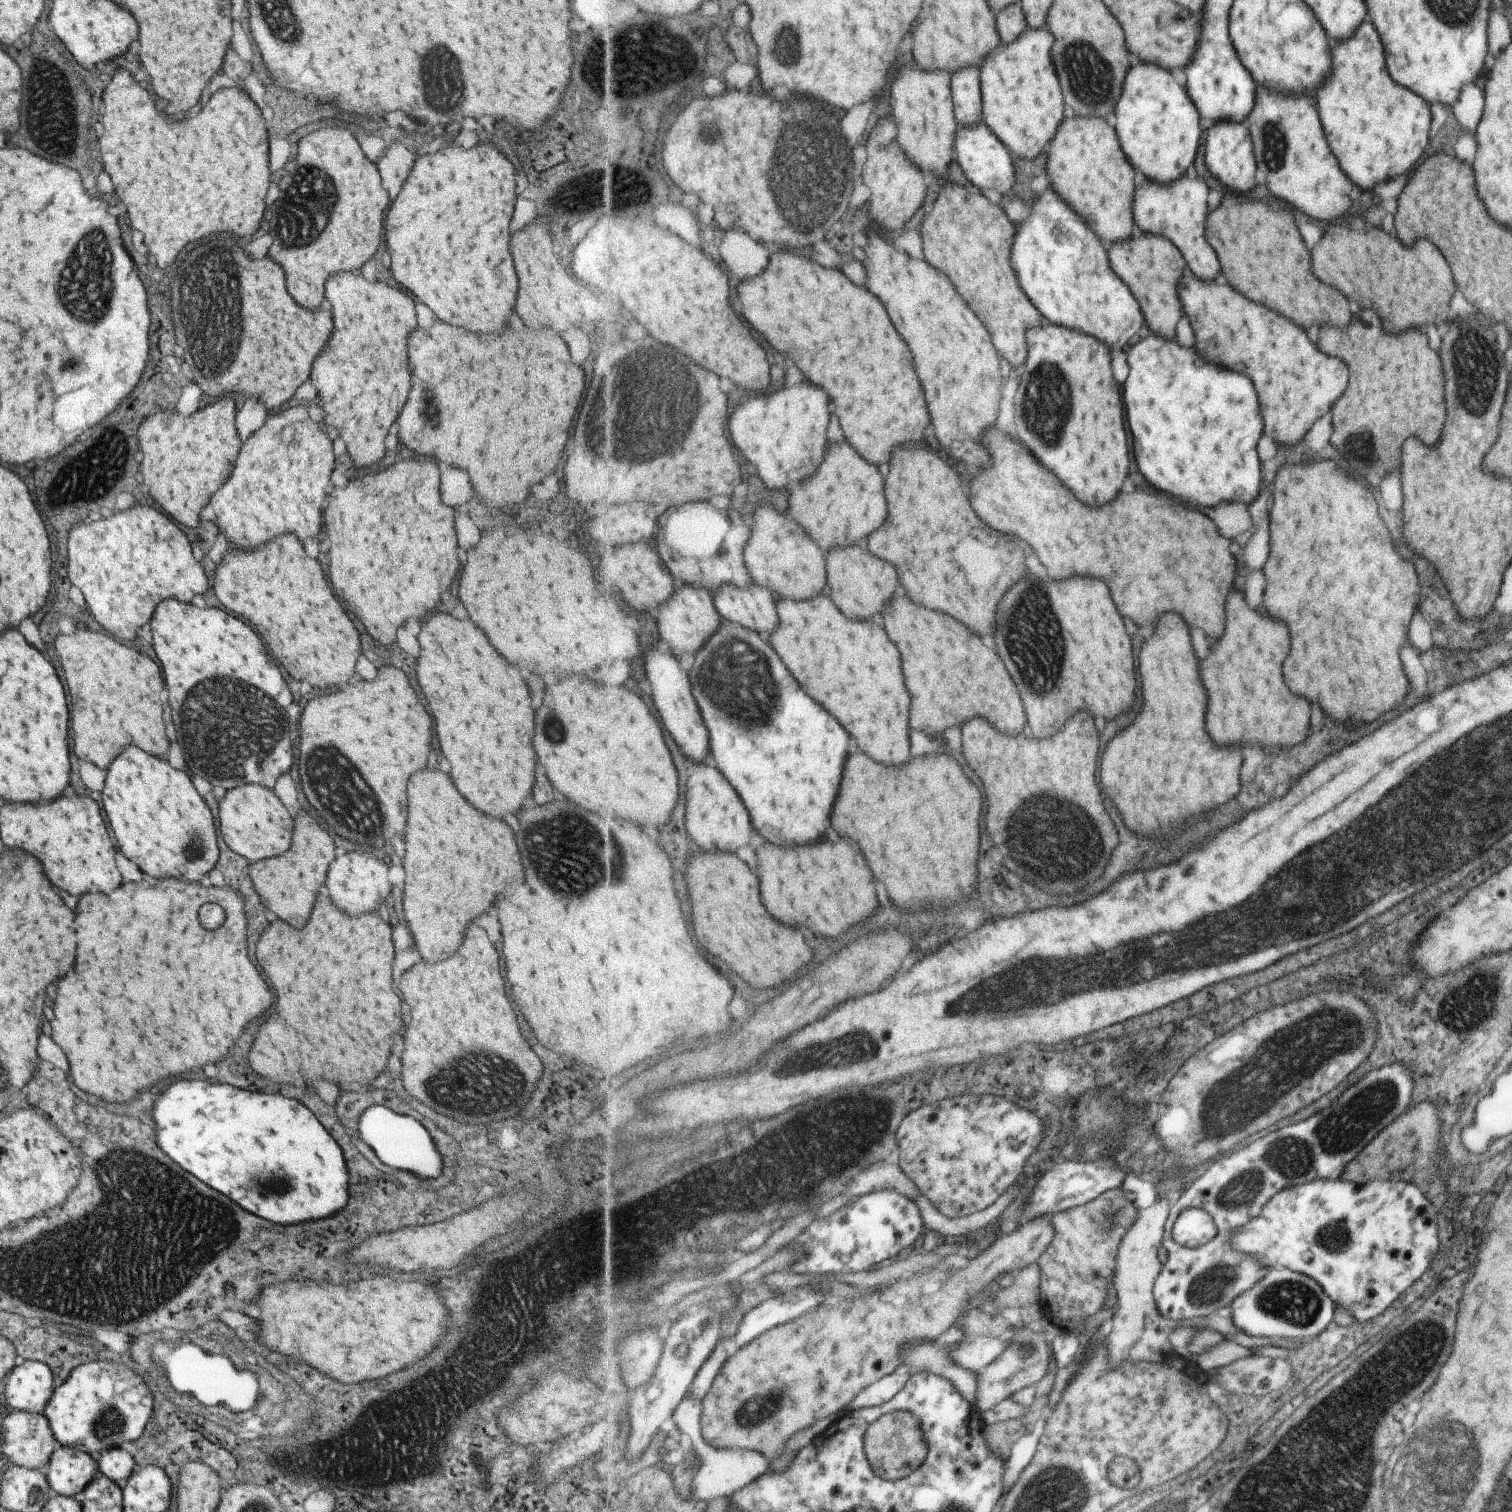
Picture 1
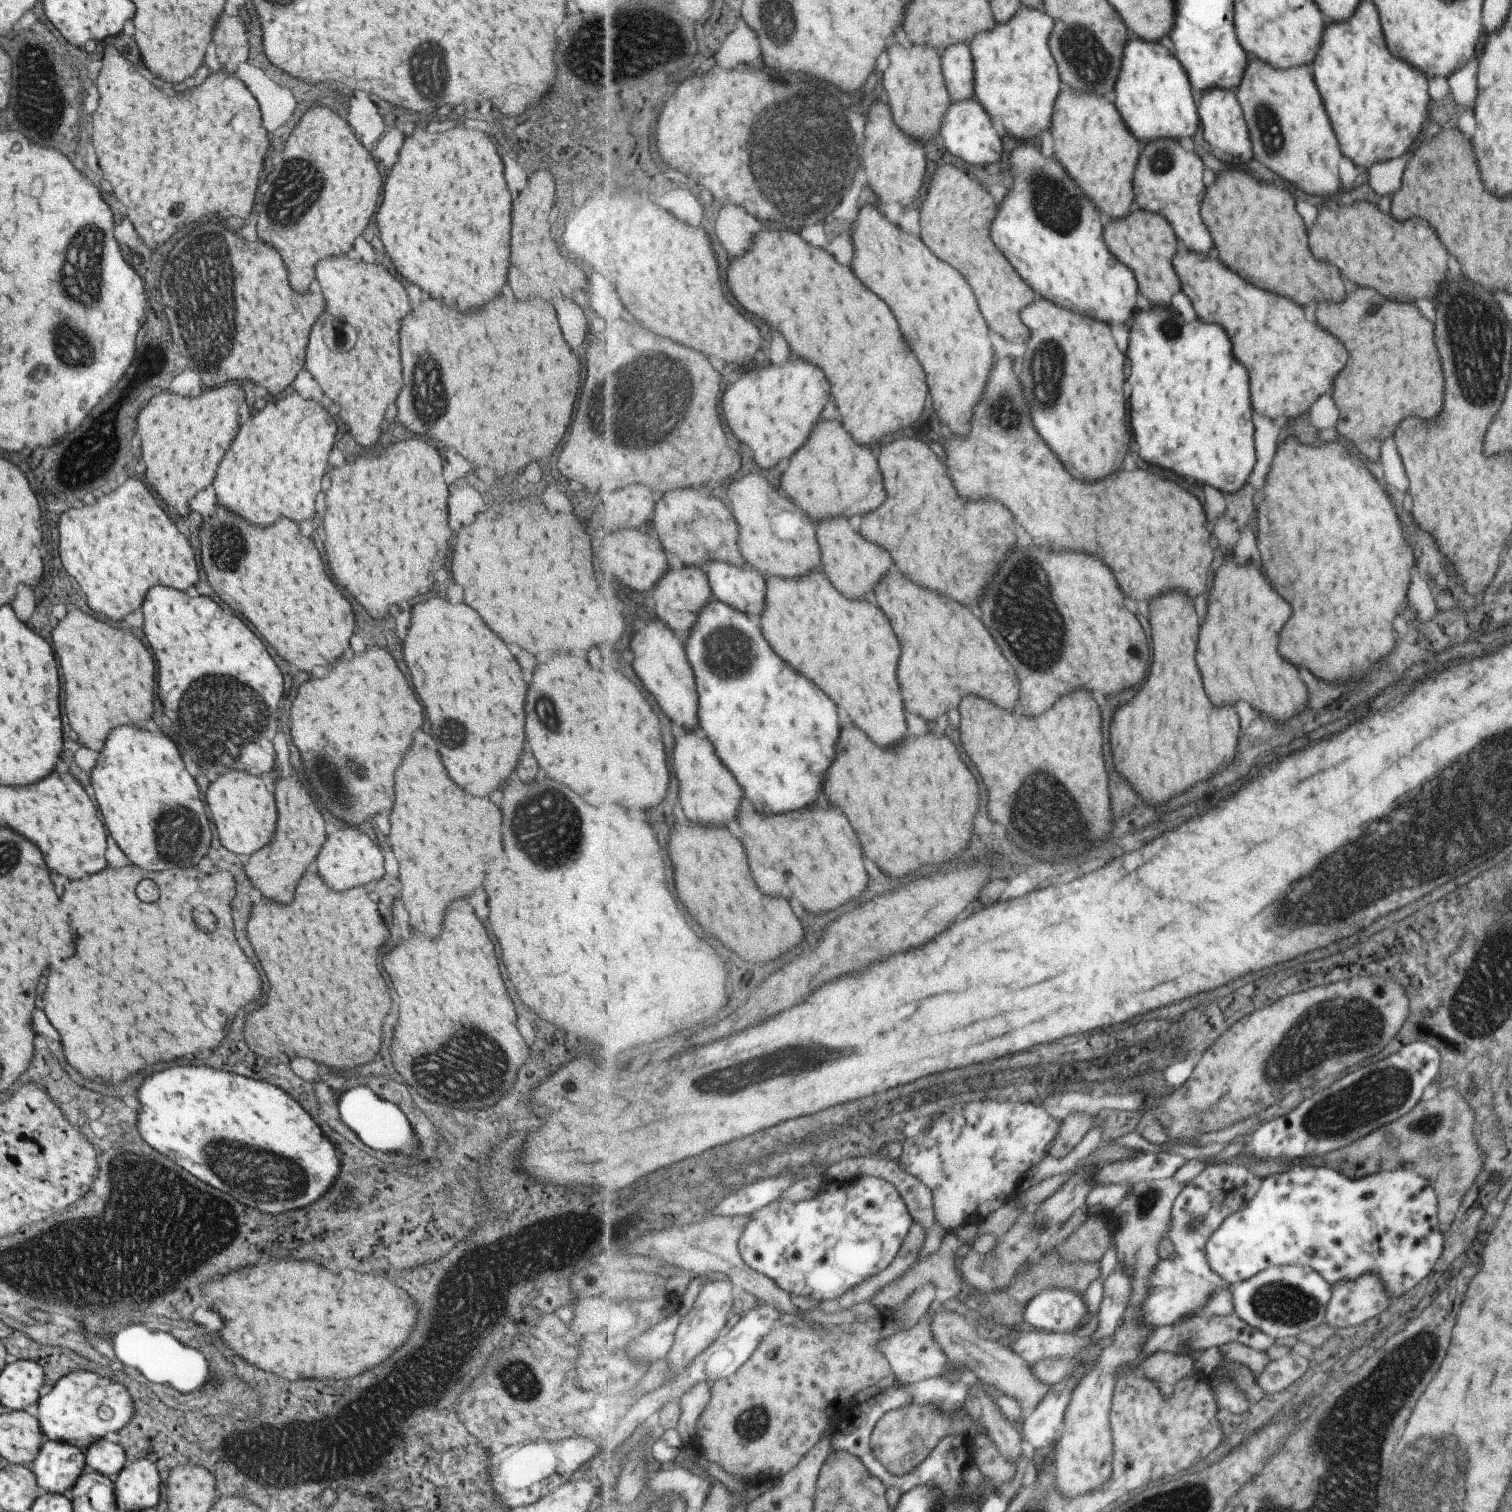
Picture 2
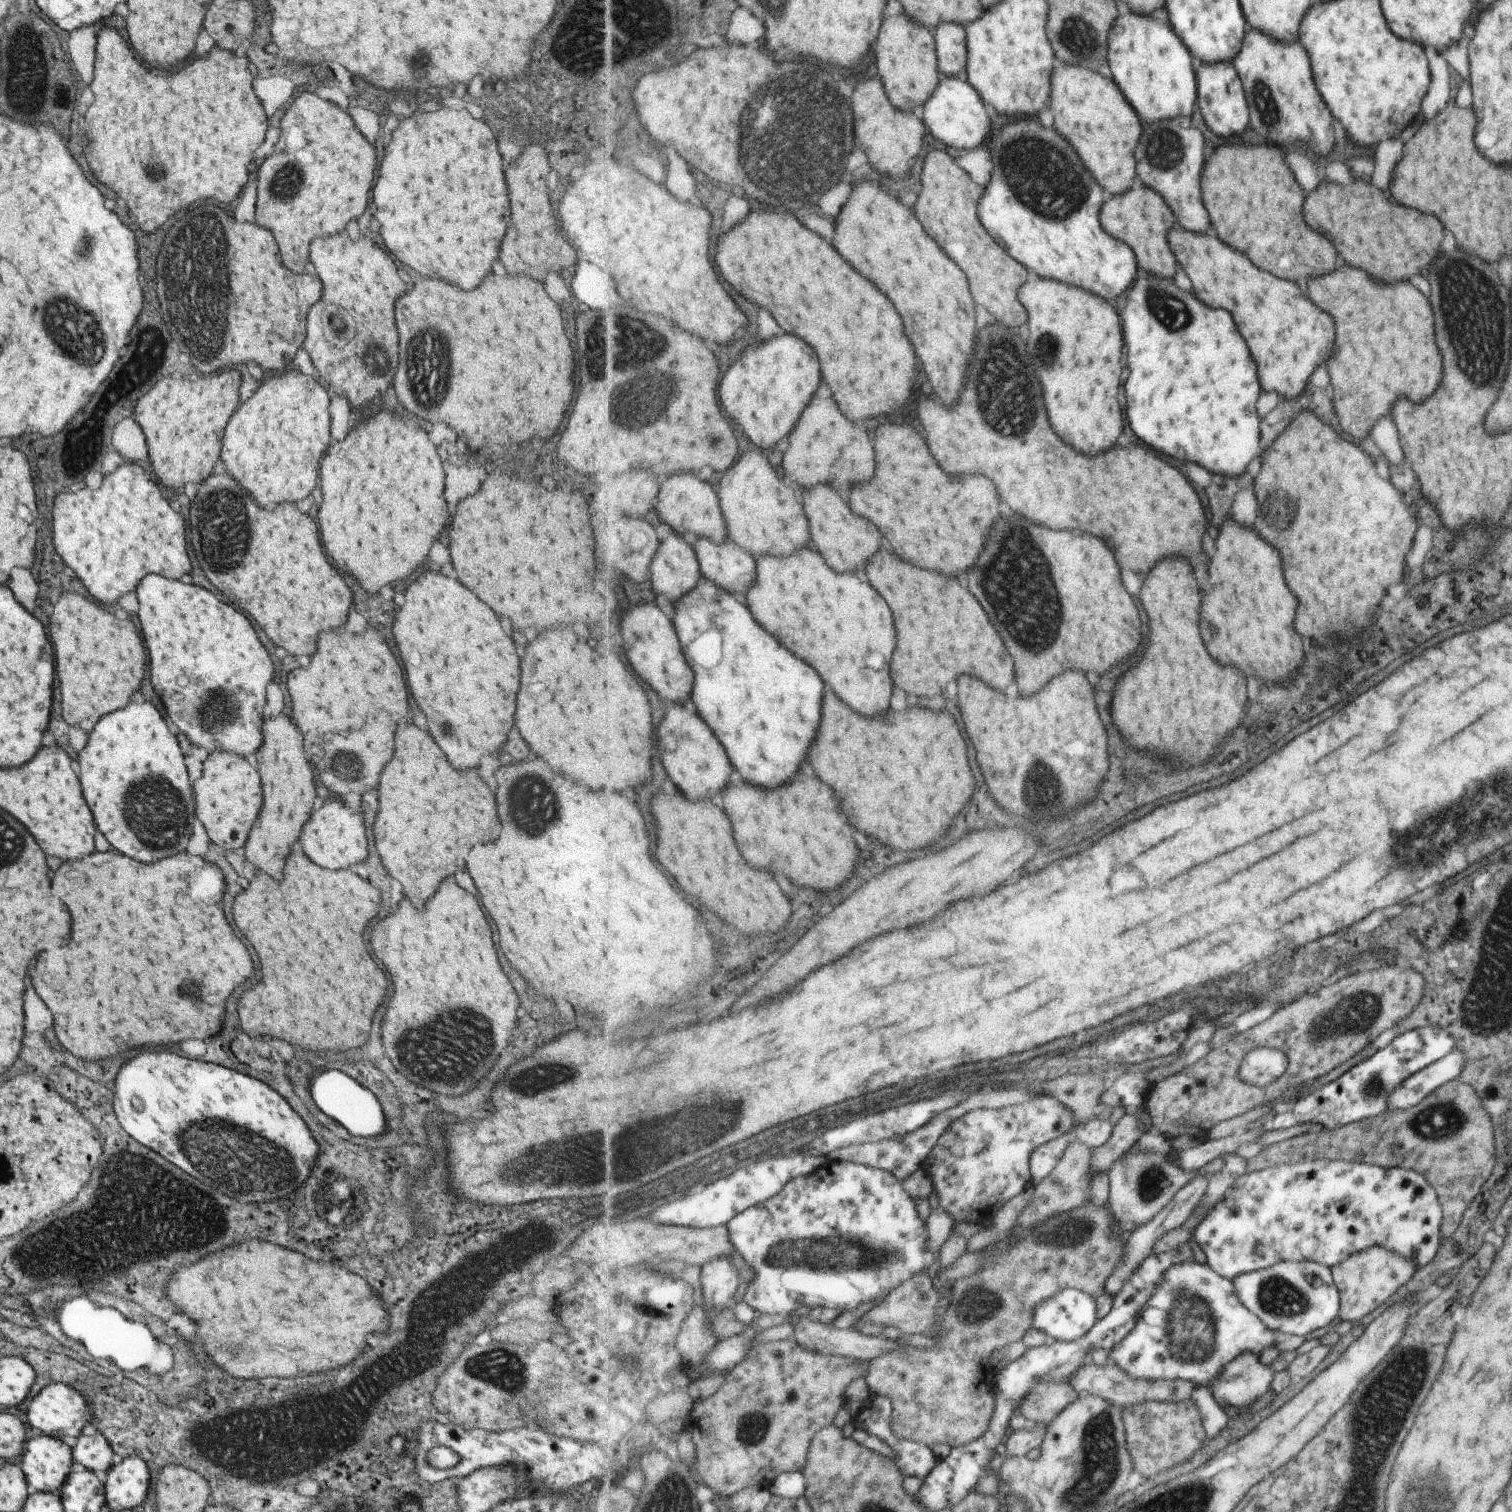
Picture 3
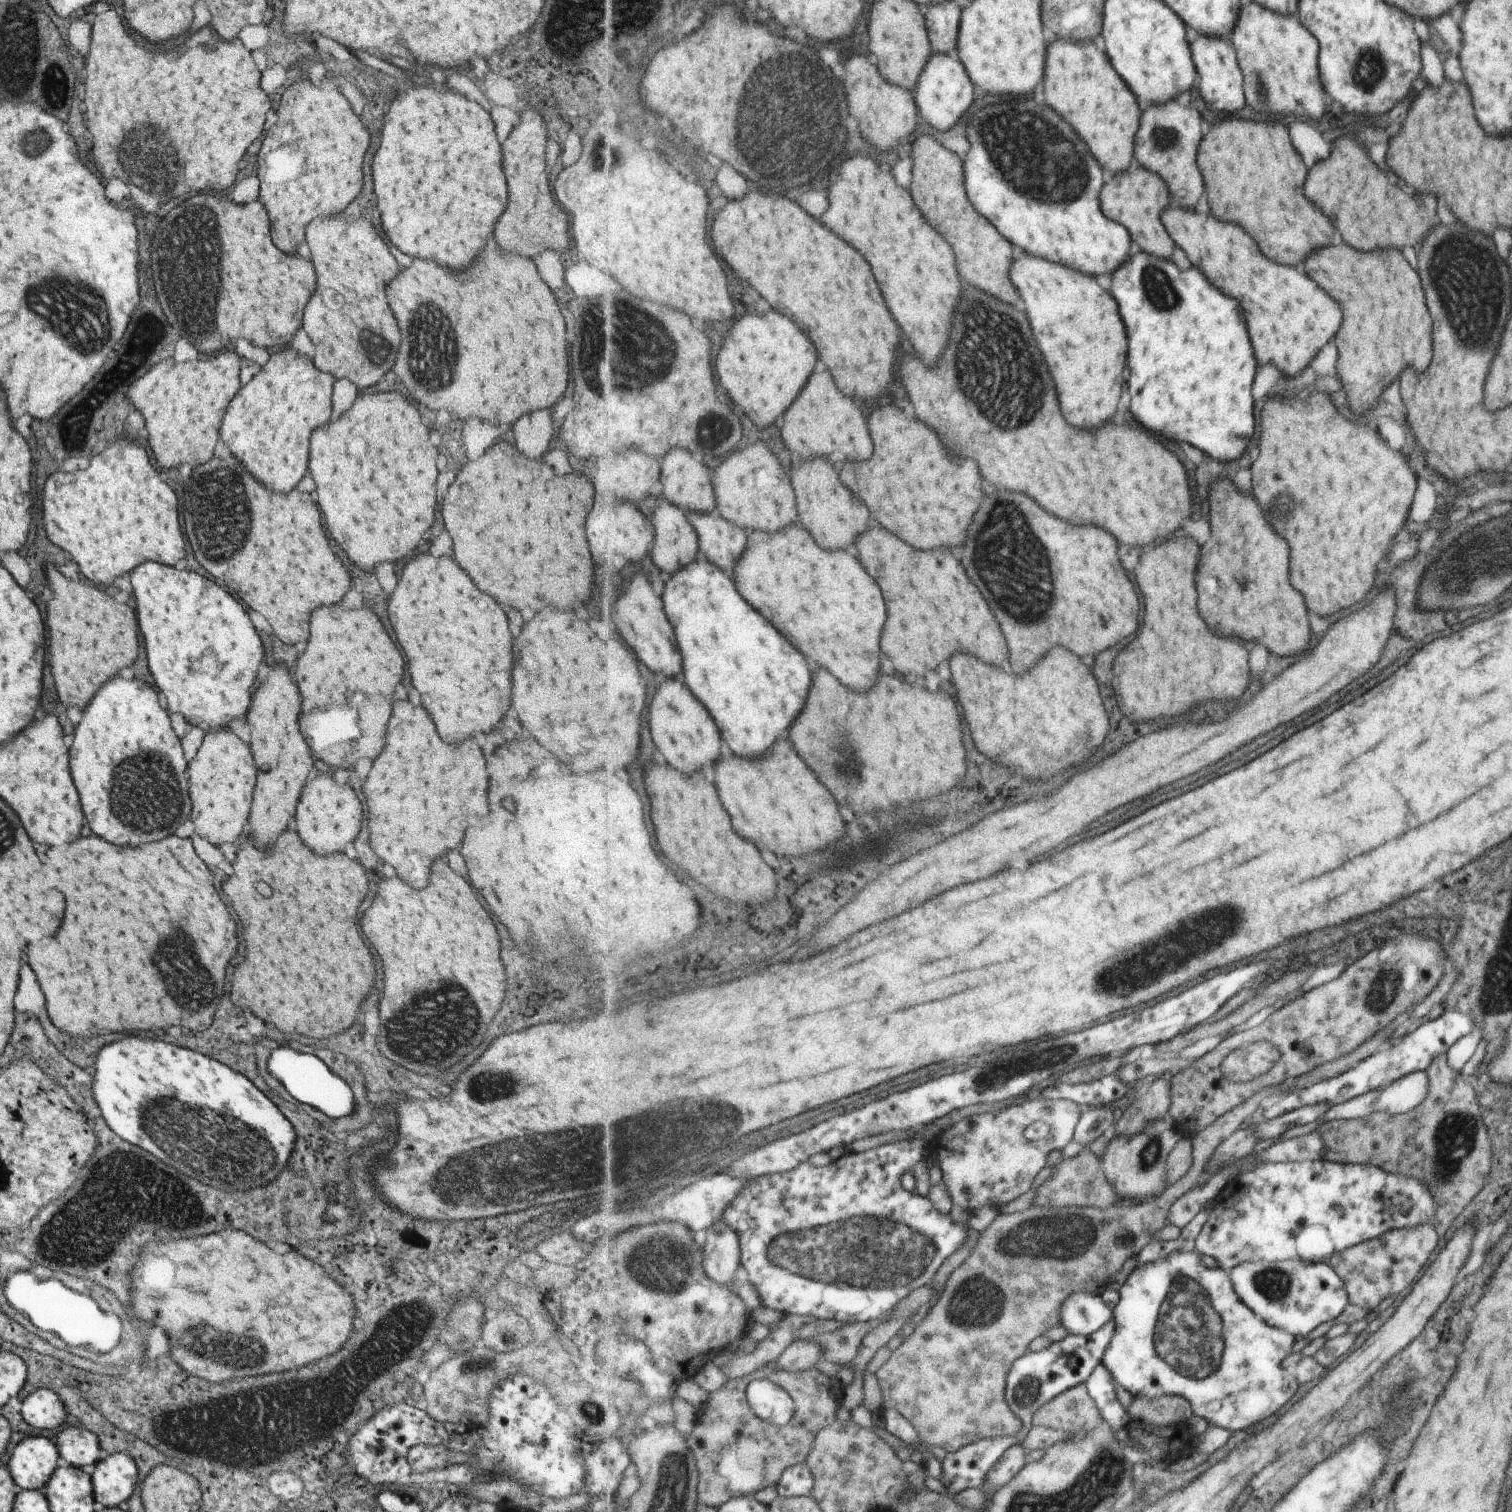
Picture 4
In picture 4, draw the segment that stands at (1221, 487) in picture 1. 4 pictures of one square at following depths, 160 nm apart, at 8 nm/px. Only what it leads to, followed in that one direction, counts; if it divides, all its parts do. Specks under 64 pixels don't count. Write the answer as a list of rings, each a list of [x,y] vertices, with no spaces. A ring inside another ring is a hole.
[[[1136,249],[1131,259],[1114,274],[1113,294],[1119,300],[1123,320],[1127,320],[1127,332],[1131,332],[1129,388],[1135,418],[1145,428],[1171,440],[1189,442],[1215,460],[1231,462],[1241,458],[1257,426],[1251,388],[1259,366],[1245,328],[1241,304],[1219,292],[1201,270],[1181,272],[1177,264],[1143,250]]]

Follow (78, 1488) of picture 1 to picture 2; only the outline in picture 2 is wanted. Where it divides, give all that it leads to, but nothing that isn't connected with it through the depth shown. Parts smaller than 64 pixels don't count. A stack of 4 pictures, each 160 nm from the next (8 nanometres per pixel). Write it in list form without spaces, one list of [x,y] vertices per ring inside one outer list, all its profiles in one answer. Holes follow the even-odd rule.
[[[55,1440],[43,1442],[31,1463],[38,1488],[55,1494],[66,1494],[86,1466],[81,1450]]]

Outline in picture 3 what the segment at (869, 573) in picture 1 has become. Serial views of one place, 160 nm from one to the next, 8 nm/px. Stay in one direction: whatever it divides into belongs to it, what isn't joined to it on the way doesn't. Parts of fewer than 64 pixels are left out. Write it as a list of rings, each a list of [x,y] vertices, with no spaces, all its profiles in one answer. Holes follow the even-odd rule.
[[[817,485],[810,489],[799,491],[799,494],[803,492],[805,498],[804,509],[808,519],[810,520],[810,531],[813,538],[813,542],[817,544],[819,552],[823,552],[823,556],[827,556],[827,564],[831,564],[831,568],[835,568],[835,572],[857,572],[861,568],[867,566],[867,562],[881,550],[881,532],[877,530],[875,524],[867,522],[865,518],[857,516],[856,512],[851,510],[851,507],[841,495],[840,490],[835,490],[830,485]]]

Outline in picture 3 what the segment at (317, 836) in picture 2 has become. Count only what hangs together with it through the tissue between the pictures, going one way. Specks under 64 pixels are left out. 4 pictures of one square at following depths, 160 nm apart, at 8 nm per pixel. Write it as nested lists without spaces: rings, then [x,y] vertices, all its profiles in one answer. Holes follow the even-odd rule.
[[[281,713],[281,716],[275,716],[271,720],[267,720],[263,724],[263,744],[254,752],[256,763],[258,766],[258,775],[260,776],[260,785],[262,788],[263,802],[254,824],[250,828],[247,840],[244,842],[243,856],[261,872],[267,872],[267,876],[281,880],[281,872],[283,872],[283,864],[287,858],[287,852],[291,852],[293,840],[299,838],[299,832],[303,828],[303,824],[308,821],[308,816],[312,813],[313,798],[315,791],[313,790],[313,772],[309,768],[304,750],[301,750],[301,736],[297,732],[297,728],[291,724],[291,720]]]

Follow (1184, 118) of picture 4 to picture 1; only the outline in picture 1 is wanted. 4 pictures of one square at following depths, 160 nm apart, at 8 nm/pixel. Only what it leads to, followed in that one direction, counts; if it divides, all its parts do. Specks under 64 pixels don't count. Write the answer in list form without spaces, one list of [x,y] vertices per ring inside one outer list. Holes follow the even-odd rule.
[[[1186,174],[1172,185],[1159,185],[1140,178],[1134,200],[1134,220],[1145,233],[1167,237],[1186,258],[1187,268],[1201,280],[1215,280],[1221,272],[1219,258],[1205,238],[1205,222],[1209,216],[1209,186],[1201,178]]]

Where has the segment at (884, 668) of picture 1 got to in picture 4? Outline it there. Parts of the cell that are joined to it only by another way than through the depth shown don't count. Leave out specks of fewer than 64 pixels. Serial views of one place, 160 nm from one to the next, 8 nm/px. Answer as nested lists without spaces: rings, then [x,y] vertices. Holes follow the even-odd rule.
[[[789,526],[775,534],[761,531],[749,534],[747,548],[736,566],[734,574],[737,572],[737,578],[733,577],[739,584],[739,592],[743,592],[743,596],[747,596],[747,600],[751,600],[751,604],[755,604],[775,628],[787,632],[795,648],[813,660],[819,660],[821,656],[821,662],[817,664],[827,668],[833,676],[839,676],[839,680],[855,692],[869,692],[877,684],[881,674],[881,636],[887,624],[887,604],[879,584],[867,574],[857,558],[843,550],[827,552],[807,530]]]

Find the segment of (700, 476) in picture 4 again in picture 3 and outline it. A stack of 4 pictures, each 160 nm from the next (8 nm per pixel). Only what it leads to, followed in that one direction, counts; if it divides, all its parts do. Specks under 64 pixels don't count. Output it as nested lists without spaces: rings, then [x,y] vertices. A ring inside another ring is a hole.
[[[696,474],[671,476],[663,484],[663,488],[660,488],[656,512],[659,522],[668,524],[673,531],[682,534],[685,538],[693,534],[699,539],[709,539],[718,545],[729,540],[728,524],[717,490],[707,481],[697,478]]]

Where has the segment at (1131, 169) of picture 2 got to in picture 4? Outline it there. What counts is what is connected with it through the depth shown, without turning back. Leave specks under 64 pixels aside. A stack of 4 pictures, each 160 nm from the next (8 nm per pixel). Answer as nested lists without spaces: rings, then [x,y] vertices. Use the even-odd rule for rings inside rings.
[[[1057,40],[1049,46],[1045,96],[1049,106],[1055,108],[1055,112],[1059,112],[1079,132],[1079,136],[1083,136],[1108,177],[1132,167],[1135,160],[1133,146],[1141,126],[1143,108],[1130,86],[1111,66],[1109,56],[1099,52],[1095,44],[1063,44],[1063,40]]]

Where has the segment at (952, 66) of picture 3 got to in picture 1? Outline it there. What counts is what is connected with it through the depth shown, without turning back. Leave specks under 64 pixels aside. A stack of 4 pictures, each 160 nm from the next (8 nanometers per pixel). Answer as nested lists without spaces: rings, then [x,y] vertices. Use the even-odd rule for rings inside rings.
[[[967,67],[952,76],[957,120],[967,128],[983,122],[983,99],[980,67]]]

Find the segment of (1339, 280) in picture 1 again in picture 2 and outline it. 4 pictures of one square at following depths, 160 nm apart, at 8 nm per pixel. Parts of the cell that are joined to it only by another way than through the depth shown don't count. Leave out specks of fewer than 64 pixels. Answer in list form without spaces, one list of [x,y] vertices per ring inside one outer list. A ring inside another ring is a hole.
[[[1359,202],[1353,208],[1343,208],[1343,214],[1349,214],[1353,224],[1339,226],[1337,212],[1321,210],[1317,222],[1309,226],[1311,252],[1315,252],[1317,260],[1325,260],[1339,268],[1343,278],[1357,286],[1375,288],[1375,292],[1387,296],[1387,300],[1415,302],[1437,294],[1441,282],[1445,282],[1447,252],[1427,222],[1411,218],[1399,224],[1365,202]],[[1373,278],[1379,282],[1373,282]]]

